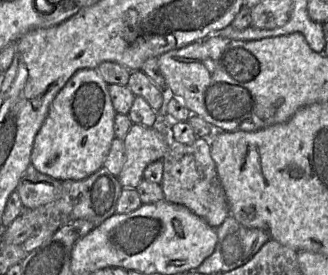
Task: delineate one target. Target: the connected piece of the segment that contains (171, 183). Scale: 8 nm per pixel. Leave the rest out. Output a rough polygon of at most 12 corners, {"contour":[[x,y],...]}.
{"contour":[[169,139],[164,200],[218,228],[230,214],[210,140]]}

